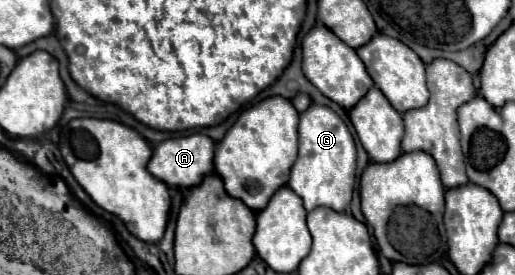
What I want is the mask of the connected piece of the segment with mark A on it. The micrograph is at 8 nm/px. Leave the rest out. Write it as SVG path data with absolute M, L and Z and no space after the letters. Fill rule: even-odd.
M205 134L169 138L169 140L155 146L153 156L147 164L147 170L157 180L161 180L163 184L167 184L171 188L177 188L177 186L191 188L191 186L199 184L199 180L203 180L203 176L213 172L213 150L215 150L215 142Z

